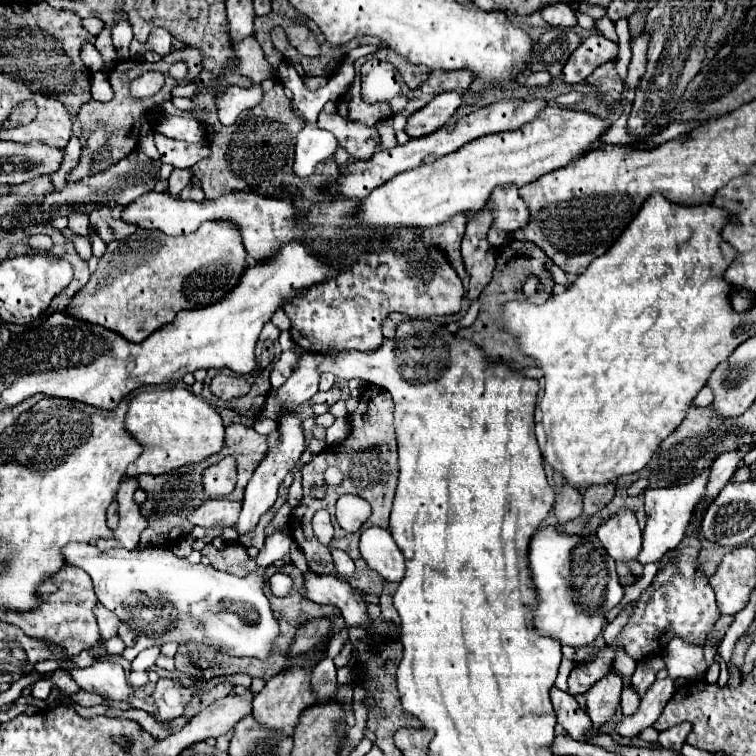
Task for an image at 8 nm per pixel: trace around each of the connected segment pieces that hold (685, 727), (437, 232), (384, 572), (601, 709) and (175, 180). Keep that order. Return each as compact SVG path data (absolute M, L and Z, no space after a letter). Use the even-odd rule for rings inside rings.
M681 722L677 726L671 726L663 732L659 732L659 744L663 748L671 748L671 750L681 750L687 734L693 730L693 726L689 722Z
M457 214L451 220L443 222L441 226L437 226L433 230L427 230L419 236L419 240L423 244L437 246L447 254L449 264L453 266L453 270L459 274L459 278L463 282L467 282L467 274L465 274L463 262L461 262L461 240L463 240L465 224L467 224L467 218L463 214Z
M371 526L363 530L359 550L363 560L389 582L399 582L405 574L405 558L387 528Z
M611 672L611 674L603 676L597 682L597 686L591 686L591 690L585 692L587 714L589 714L595 728L603 726L615 714L615 708L619 704L621 688L623 688L621 676Z
M173 170L169 176L169 192L173 196L177 196L189 182L191 182L193 174L189 170Z

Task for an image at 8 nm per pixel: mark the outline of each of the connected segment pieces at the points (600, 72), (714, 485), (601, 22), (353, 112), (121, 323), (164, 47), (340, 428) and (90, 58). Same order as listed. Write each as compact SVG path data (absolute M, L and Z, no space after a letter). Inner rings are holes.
M613 60L601 64L601 66L587 78L587 82L593 84L595 90L597 90L599 94L603 94L603 96L605 96L605 102L609 102L609 104L613 104L613 102L617 102L617 100L621 98L623 82L621 82L621 78L619 78L617 72L615 72L615 62L613 62Z
M741 446L739 450L729 450L725 454L721 454L715 462L713 462L713 468L711 468L711 474L709 474L709 482L707 482L707 492L705 492L705 498L699 500L699 506L703 504L703 500L707 498L717 498L717 494L723 490L723 486L729 482L729 478L733 476L733 472L737 470L737 462L743 460L743 456L749 452L751 448L747 446Z
M603 16L603 18L599 18L597 20L597 30L603 34L603 36L607 36L609 40L613 40L613 42L617 42L617 34L615 34L615 24L607 18L607 16Z
M351 86L337 103L337 112L343 117L347 117L367 126L375 125L375 122L386 119L389 112L375 112L371 110L371 104L365 104L363 98L359 96L359 88ZM345 106L345 110L341 110Z
M203 222L199 230L183 236L167 236L161 230L137 228L137 232L129 238L113 238L107 244L105 254L99 258L97 270L91 274L87 286L69 300L65 312L83 322L115 330L129 342L143 342L159 326L171 322L179 310L201 308L227 296L247 266L249 256L241 244L239 232L229 222Z
M155 28L151 30L149 38L147 38L147 50L153 50L161 56L165 56L169 50L171 50L171 32L169 30L163 30L163 28Z
M337 418L337 420L327 428L327 444L333 446L333 444L343 442L349 432L351 432L349 420L347 420L347 418Z
M83 44L81 48L81 58L83 58L83 64L95 74L95 72L105 72L105 62L103 62L103 56L99 54L99 50L93 46L93 44Z

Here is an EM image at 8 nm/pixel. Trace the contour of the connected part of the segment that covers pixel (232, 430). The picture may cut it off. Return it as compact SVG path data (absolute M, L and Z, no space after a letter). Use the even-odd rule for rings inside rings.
M237 422L225 428L225 438L231 438L225 446L231 446L231 456L237 460L237 484L229 498L243 500L243 490L255 468L261 464L261 458L267 454L267 444L265 438L253 428Z

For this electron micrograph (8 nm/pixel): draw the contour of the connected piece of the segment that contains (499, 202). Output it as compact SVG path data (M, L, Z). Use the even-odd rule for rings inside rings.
M497 188L491 194L493 204L493 226L495 230L503 230L507 234L515 232L517 228L523 228L529 220L529 210L525 202L519 198L515 188Z

